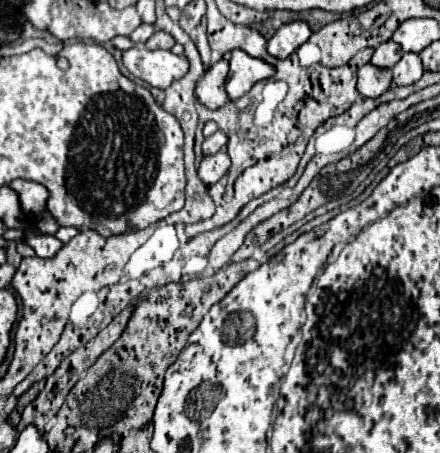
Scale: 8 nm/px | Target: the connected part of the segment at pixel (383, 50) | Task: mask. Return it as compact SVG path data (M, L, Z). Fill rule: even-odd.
M389 40L389 42L383 42L375 50L375 54L371 58L371 64L377 66L377 68L393 68L401 60L401 56L403 56L403 50L399 48L399 44Z

